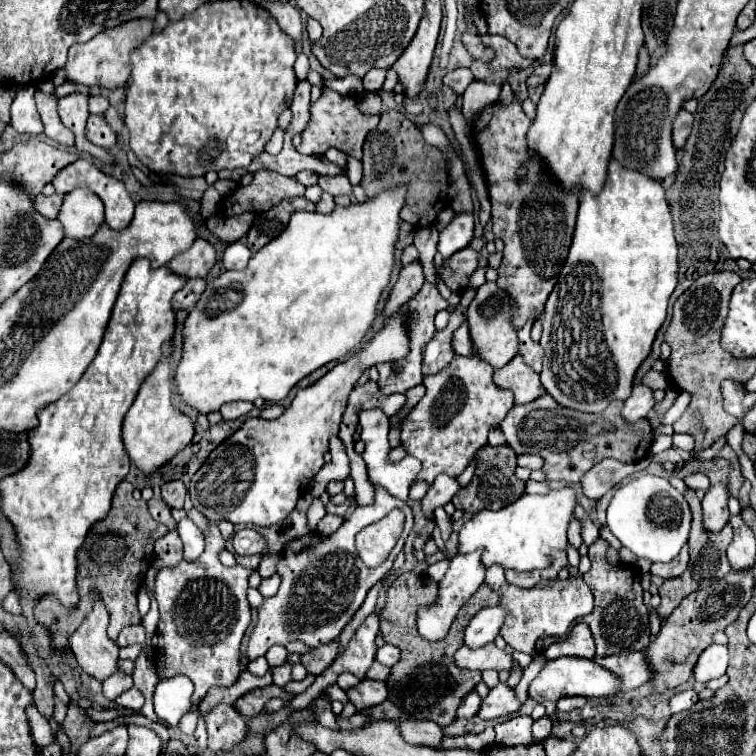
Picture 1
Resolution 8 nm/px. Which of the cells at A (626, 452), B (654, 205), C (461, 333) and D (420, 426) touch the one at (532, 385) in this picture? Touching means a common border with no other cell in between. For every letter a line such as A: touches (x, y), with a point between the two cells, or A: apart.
A: touches (531, 401)
B: touches (541, 383)
C: apart
D: touches (503, 387)

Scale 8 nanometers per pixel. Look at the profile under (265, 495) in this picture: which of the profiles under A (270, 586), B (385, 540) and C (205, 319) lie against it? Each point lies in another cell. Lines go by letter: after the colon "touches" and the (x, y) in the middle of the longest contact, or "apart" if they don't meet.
A: apart
B: apart
C: touches (353, 353)

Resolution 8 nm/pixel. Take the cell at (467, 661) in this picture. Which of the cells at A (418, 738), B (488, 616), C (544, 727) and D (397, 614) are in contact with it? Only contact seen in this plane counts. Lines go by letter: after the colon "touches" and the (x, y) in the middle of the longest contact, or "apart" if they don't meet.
A: apart
B: touches (477, 647)
C: apart
D: touches (462, 666)

